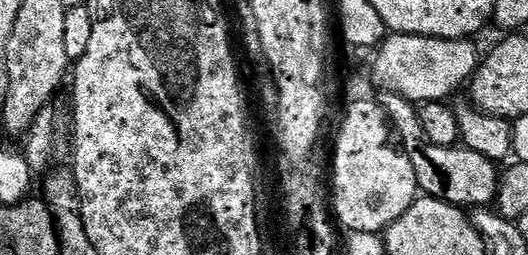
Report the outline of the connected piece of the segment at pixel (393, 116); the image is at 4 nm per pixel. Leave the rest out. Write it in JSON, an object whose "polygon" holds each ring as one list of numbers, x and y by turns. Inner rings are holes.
{"polygon":[[384,92,379,95,378,101,401,143,420,141,413,144,407,156,410,164,414,164,416,185,427,197,440,198,461,208,488,208,495,203,496,186,500,182,497,163,486,160,486,156,478,152,467,150,463,144,435,146,433,142,421,140,417,111,410,108,410,103,401,94]]}

